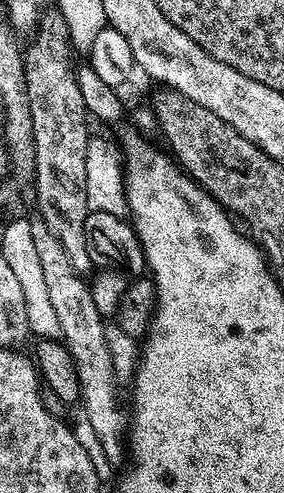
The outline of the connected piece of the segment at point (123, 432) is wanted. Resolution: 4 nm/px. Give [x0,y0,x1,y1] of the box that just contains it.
[34,223,130,467]

